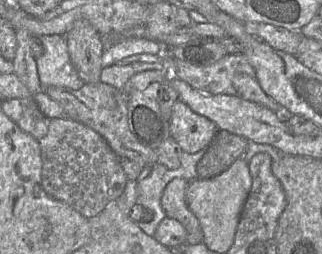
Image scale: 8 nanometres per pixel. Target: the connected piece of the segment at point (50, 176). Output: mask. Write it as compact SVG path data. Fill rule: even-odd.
M52 118L47 134L39 140L42 159L42 188L52 198L65 202L85 218L98 215L106 205L118 199L127 184L121 162L107 141L91 128L68 118Z

